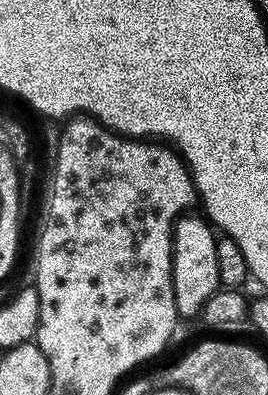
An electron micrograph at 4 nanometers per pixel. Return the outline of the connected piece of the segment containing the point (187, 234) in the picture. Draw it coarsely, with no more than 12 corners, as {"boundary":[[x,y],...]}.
{"boundary":[[181,216],[172,230],[174,304],[195,319],[221,289],[217,231]]}

